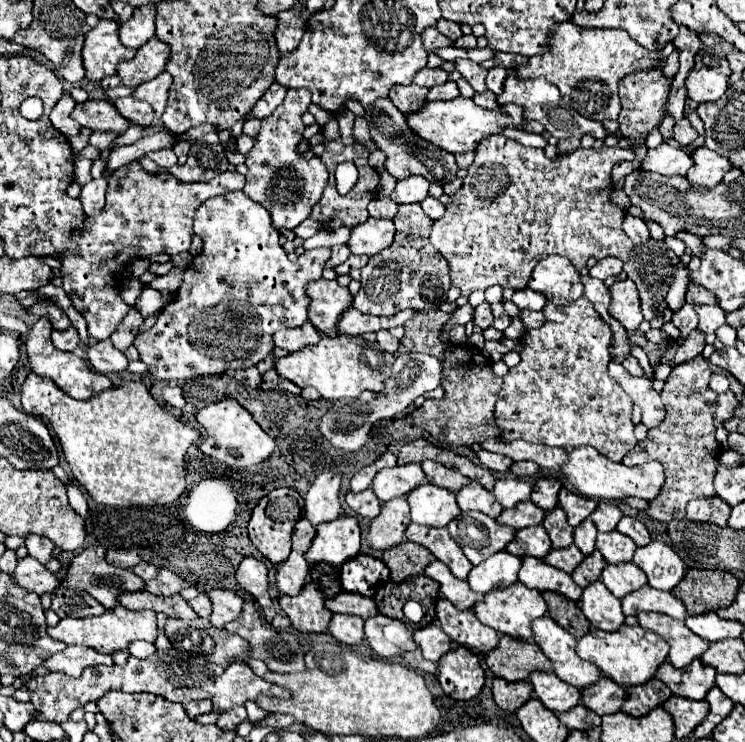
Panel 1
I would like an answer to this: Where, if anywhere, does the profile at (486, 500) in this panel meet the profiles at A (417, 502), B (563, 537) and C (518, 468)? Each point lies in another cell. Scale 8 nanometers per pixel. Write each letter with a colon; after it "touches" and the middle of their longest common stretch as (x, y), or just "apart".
A: touches (457, 503)
B: apart
C: apart

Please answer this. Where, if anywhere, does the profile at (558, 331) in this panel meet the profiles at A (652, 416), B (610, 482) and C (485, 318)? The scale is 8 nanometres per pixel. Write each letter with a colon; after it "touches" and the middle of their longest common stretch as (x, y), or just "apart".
A: touches (618, 384)
B: touches (597, 451)
C: apart

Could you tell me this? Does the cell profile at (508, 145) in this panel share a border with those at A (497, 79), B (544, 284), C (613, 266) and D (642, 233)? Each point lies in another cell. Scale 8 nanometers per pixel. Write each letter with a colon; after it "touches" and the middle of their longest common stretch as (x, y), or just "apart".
A: apart
B: touches (546, 257)
C: touches (612, 256)
D: touches (624, 231)

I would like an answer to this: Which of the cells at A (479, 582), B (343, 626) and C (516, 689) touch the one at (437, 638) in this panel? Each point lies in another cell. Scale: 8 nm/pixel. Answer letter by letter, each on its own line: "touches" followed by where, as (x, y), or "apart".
A: apart
B: apart
C: apart

